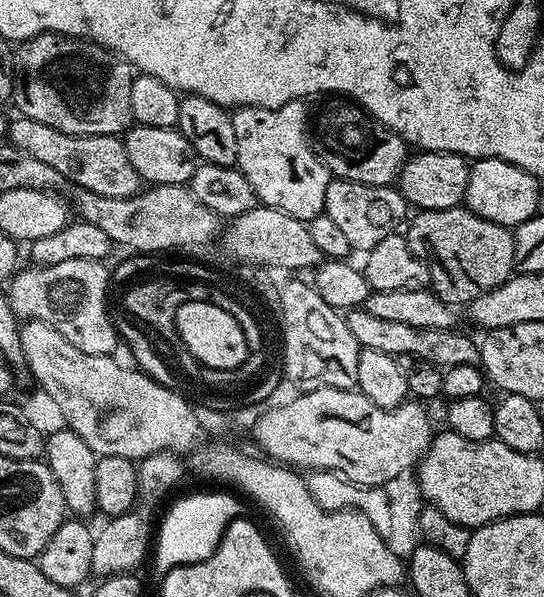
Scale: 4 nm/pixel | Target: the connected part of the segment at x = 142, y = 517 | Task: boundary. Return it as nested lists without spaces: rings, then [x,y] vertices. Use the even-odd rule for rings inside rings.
[[[164,451],[143,458],[137,466],[136,504],[130,511],[117,517],[109,517],[104,526],[94,533],[94,559],[92,571],[97,578],[116,577],[119,573],[132,573],[149,554],[154,529],[154,506],[156,506],[181,479],[183,461],[177,454]]]

